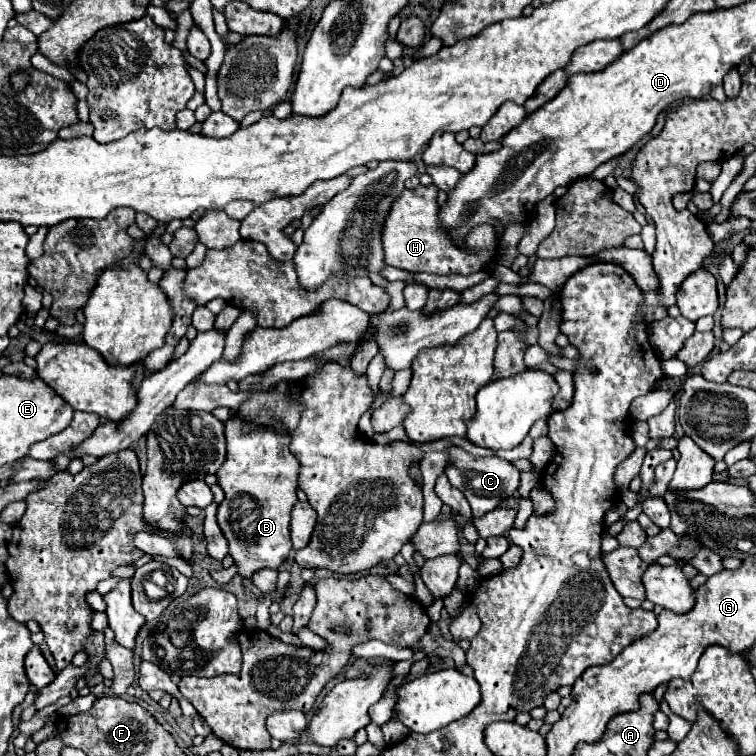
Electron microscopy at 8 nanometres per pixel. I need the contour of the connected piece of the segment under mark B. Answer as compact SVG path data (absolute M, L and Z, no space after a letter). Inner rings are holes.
M233 416L225 424L227 460L219 468L219 486L225 492L223 504L217 508L217 522L229 542L229 556L233 558L239 576L251 580L253 572L263 568L279 568L291 552L289 518L297 502L299 462L289 452L289 436L277 434L269 428L257 428L243 434L241 420ZM247 496L253 502L233 502L233 498Z

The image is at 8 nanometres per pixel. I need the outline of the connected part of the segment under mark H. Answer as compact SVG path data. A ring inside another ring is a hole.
M417 186L413 190L403 190L401 196L393 202L389 216L385 218L385 228L381 230L381 242L385 252L385 264L409 270L409 272L429 272L429 274L473 274L481 270L481 266L491 264L495 260L497 238L491 226L481 224L473 228L467 236L467 246L475 248L477 254L459 252L447 232L439 226L439 204L437 204L437 186Z

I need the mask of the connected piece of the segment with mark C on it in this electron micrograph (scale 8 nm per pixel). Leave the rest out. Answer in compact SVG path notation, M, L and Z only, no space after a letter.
M451 446L447 450L449 454L449 466L445 466L445 474L449 482L463 492L463 496L471 504L473 518L481 518L487 512L503 506L507 496L513 496L519 488L519 470L511 466L507 460L491 456L491 458L475 458L469 452L465 452L459 446Z

